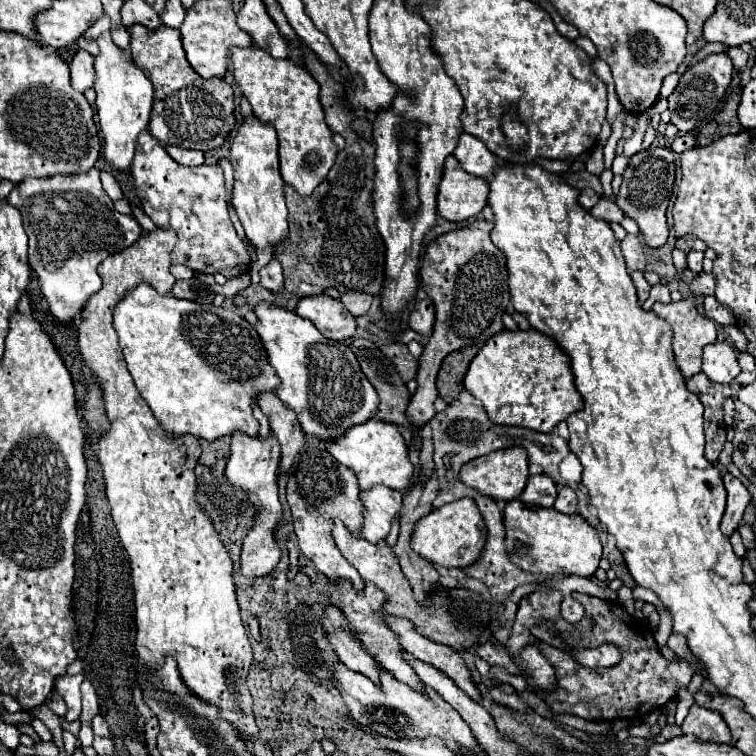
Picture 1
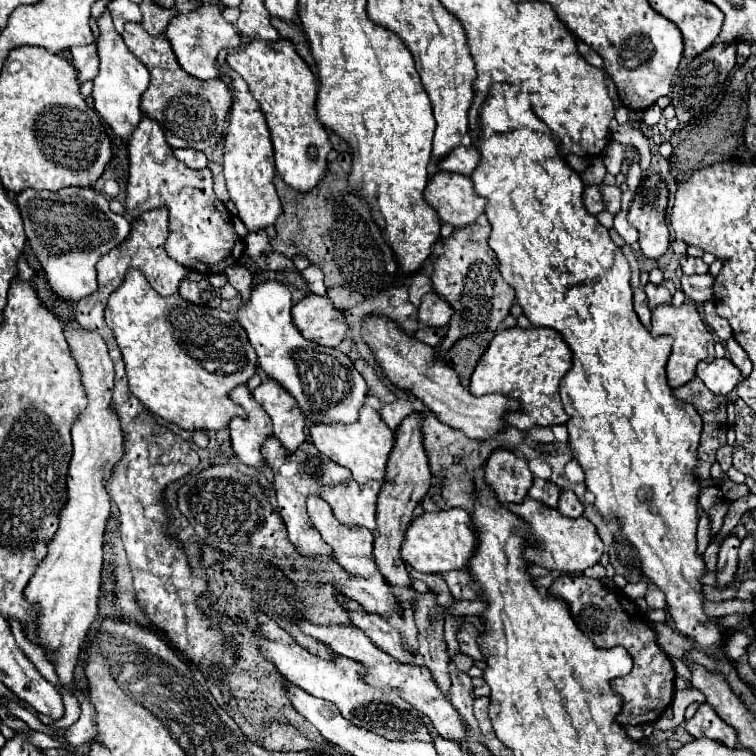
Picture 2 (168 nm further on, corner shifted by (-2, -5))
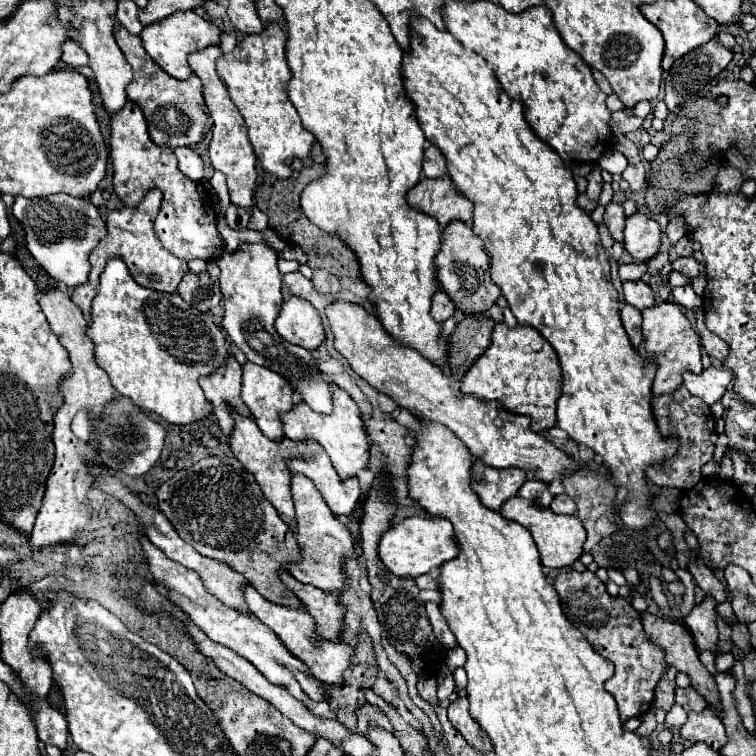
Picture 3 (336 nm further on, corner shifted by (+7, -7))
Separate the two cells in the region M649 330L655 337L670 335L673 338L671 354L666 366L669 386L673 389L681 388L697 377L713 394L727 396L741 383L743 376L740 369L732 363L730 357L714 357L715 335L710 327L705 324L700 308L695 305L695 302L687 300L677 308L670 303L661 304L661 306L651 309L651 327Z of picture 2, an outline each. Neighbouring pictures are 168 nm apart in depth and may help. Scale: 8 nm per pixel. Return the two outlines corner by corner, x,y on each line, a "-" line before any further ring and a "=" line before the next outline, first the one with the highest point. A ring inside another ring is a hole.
687,300
677,308
670,303
661,304
661,306
651,309
651,327
649,330
655,337
670,335
673,338
671,354
666,366
669,386
673,389
681,388
695,378
697,362
711,362
715,358
715,335
705,324
700,308
695,305
695,302
=
730,357
713,358
711,362
697,362
696,375
713,394
727,396
741,383
740,369
732,363

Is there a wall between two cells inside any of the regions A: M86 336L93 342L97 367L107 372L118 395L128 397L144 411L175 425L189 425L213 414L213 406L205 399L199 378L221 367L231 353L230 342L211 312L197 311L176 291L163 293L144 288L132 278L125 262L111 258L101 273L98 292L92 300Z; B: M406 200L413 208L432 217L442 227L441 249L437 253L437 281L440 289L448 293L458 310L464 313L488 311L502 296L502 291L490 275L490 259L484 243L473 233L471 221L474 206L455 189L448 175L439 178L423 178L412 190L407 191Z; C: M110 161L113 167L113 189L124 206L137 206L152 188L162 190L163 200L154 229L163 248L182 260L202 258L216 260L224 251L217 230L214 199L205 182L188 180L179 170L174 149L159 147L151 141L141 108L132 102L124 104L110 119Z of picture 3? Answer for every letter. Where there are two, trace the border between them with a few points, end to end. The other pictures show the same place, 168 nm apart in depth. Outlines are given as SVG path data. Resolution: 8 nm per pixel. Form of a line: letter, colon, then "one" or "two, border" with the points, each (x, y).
A: one
B: two, border (470, 224), (454, 220), (442, 227)
C: one

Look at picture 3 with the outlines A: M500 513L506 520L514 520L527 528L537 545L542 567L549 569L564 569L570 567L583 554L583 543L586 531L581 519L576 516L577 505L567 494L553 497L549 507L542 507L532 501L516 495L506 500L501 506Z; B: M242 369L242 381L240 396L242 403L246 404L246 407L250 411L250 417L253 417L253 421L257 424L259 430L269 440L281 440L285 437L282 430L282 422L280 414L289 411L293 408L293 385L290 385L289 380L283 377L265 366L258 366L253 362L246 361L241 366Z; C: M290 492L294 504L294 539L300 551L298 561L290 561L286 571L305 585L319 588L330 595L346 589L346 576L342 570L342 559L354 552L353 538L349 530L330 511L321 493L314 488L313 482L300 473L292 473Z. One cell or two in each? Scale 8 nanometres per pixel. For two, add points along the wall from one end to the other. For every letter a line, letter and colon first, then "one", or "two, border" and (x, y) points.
A: two, border (549, 507), (556, 513), (575, 515)
B: one
C: one

